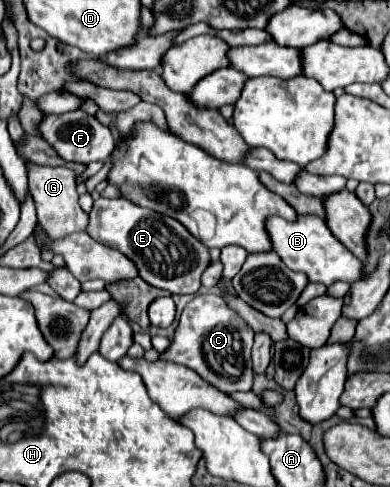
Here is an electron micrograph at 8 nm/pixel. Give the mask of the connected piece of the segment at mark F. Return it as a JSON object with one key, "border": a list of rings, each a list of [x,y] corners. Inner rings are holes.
{"border":[[[71,111],[63,115],[45,115],[41,123],[41,133],[43,139],[65,159],[65,161],[75,161],[75,163],[91,163],[91,161],[105,161],[113,149],[115,149],[115,139],[113,133],[107,125],[99,123],[97,117],[87,115],[85,111]]]}

